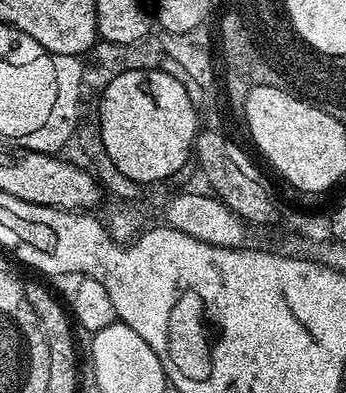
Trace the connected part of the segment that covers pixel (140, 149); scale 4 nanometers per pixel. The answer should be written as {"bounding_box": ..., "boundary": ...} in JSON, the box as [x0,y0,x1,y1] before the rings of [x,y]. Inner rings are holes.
{"bounding_box":[98,69,200,186],"boundary":[[[128,69],[113,78],[103,90],[98,101],[100,116],[100,141],[105,159],[113,162],[121,173],[126,174],[143,186],[154,184],[157,180],[166,180],[174,176],[186,163],[191,163],[195,151],[196,137],[200,131],[198,125],[199,109],[192,106],[185,88],[162,71],[152,69]]]}

